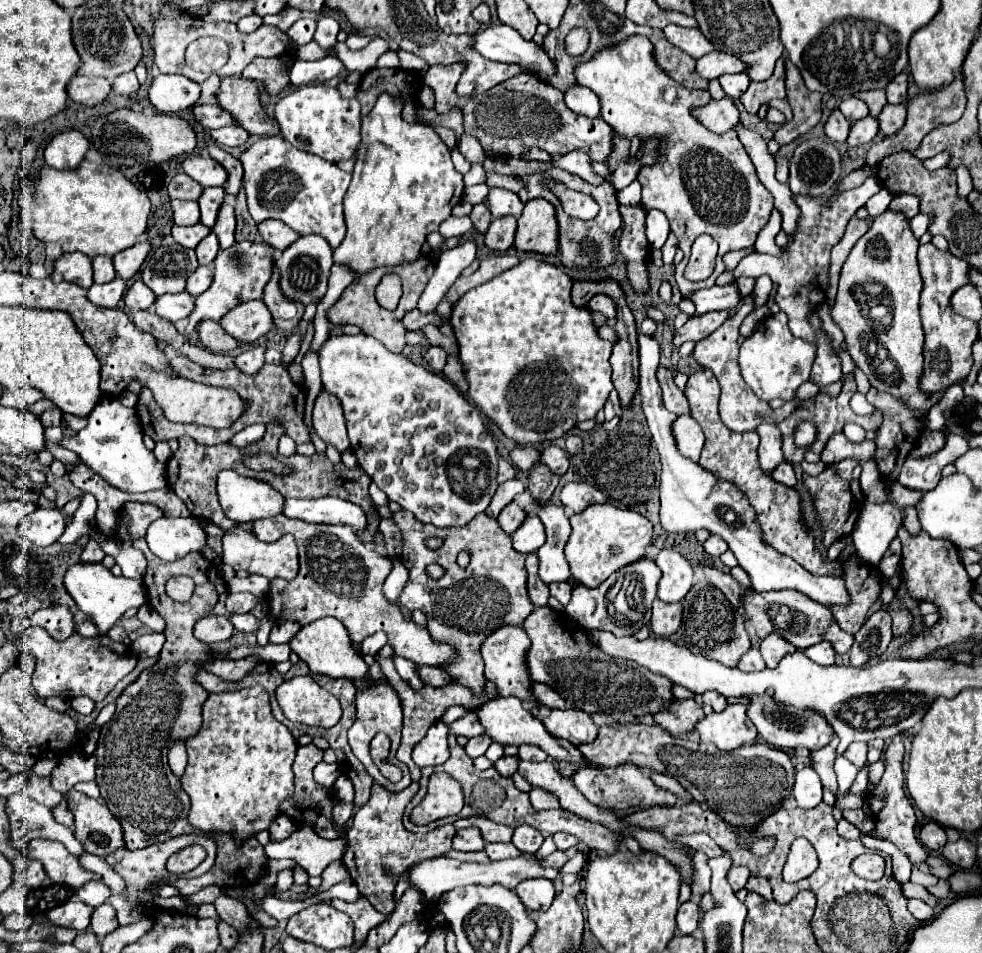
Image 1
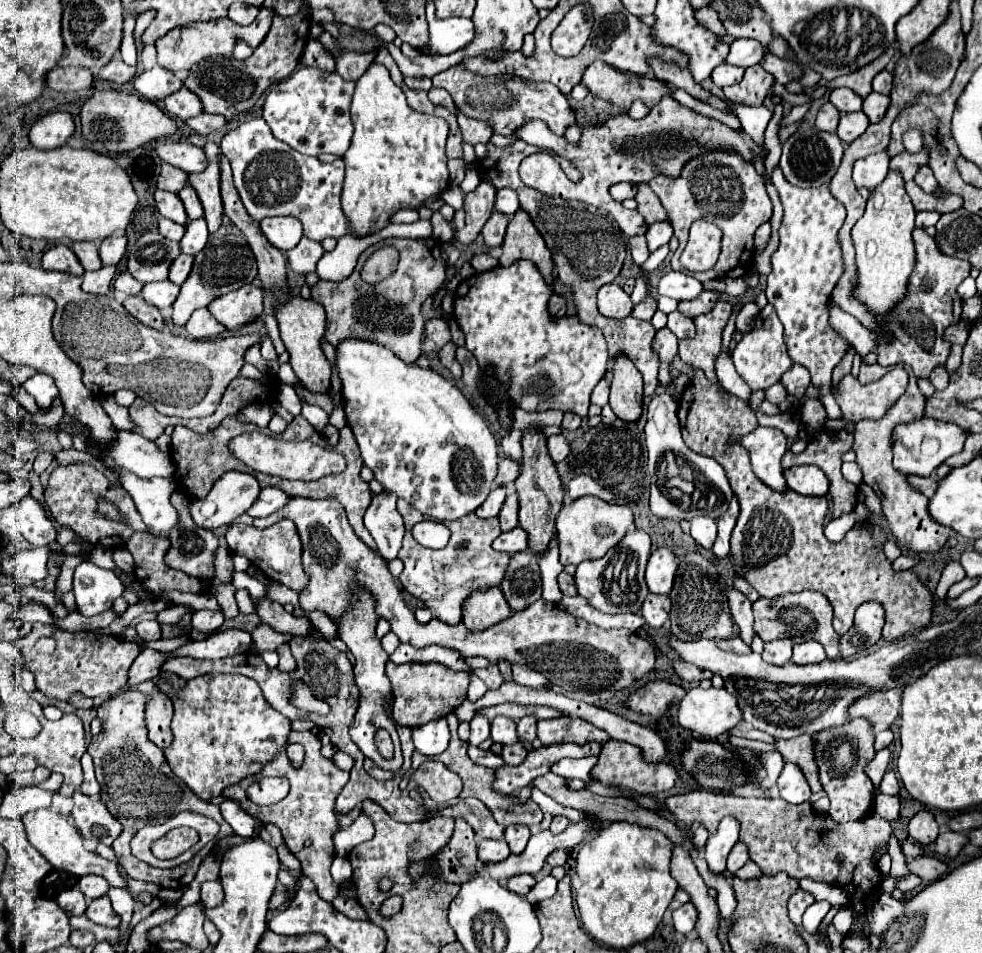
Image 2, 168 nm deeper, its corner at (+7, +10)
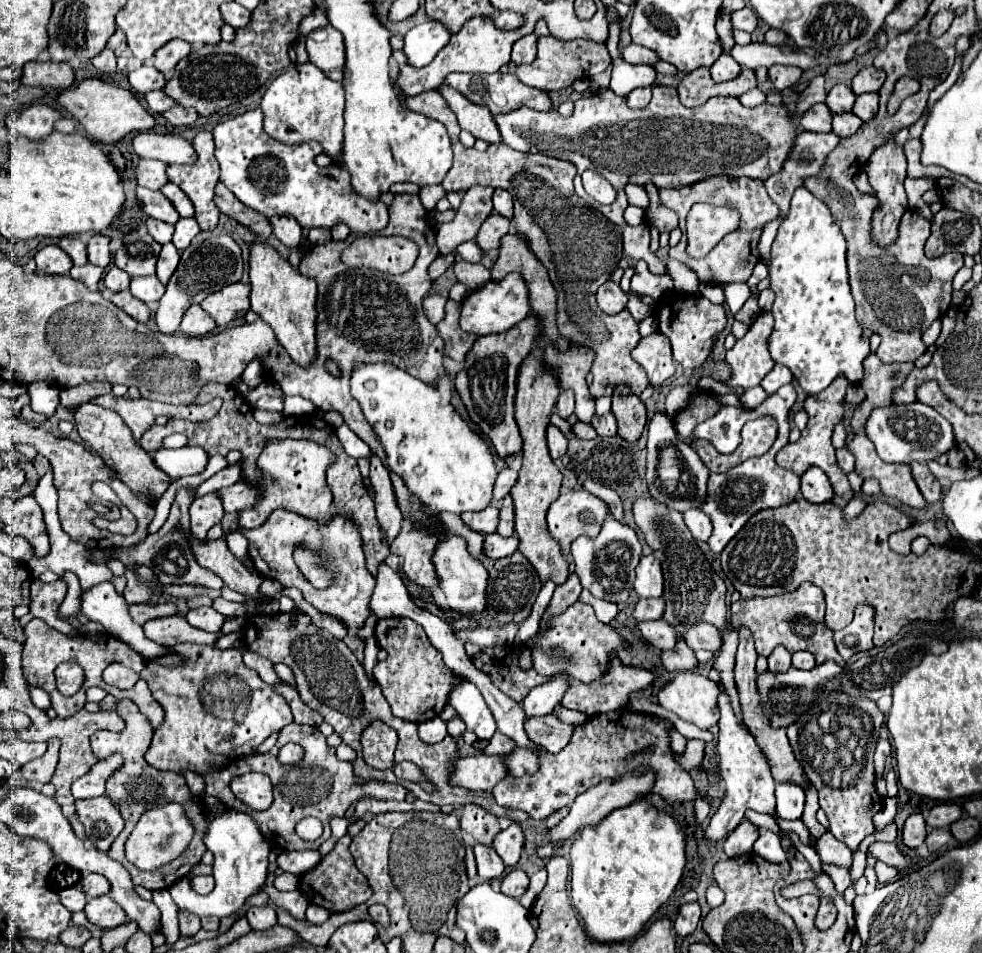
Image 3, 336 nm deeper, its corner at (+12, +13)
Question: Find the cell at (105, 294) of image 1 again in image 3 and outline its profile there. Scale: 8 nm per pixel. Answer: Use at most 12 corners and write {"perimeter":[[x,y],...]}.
{"perimeter":[[87,263],[71,267],[69,275],[95,289],[103,269]]}

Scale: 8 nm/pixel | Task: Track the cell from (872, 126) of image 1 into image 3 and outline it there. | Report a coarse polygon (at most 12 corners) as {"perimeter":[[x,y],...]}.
{"perimeter":[[853,113],[833,115],[833,133],[851,137],[863,125]]}

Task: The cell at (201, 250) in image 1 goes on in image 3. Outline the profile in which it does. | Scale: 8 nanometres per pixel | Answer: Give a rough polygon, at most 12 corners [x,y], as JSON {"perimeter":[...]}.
{"perimeter":[[179,219],[171,243],[183,251],[199,233],[197,221]]}

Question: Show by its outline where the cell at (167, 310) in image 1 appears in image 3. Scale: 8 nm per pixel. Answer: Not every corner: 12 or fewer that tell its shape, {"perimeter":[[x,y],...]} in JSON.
{"perimeter":[[133,277],[129,291],[143,303],[165,293],[157,277]]}

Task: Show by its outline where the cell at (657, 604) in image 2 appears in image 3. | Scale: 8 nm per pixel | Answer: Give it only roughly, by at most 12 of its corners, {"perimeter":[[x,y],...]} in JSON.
{"perimeter":[[663,597],[639,599],[635,621],[661,619]]}

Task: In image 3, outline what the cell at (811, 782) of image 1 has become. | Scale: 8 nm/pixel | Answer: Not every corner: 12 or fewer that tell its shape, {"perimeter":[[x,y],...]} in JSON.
{"perimeter":[[777,783],[777,815],[803,815],[805,793],[793,783]]}

